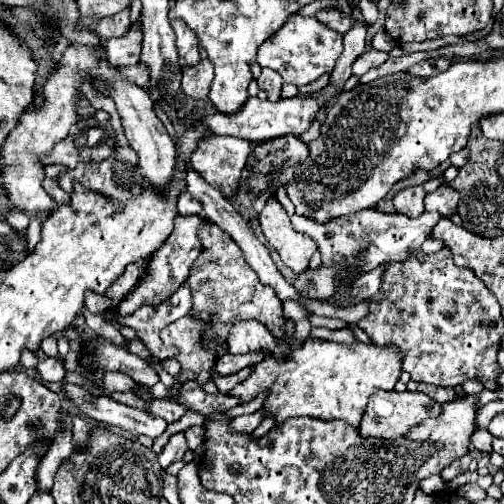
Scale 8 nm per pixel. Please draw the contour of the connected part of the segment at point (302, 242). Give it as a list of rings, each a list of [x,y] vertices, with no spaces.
[[[273,196],[261,210],[261,230],[267,242],[277,250],[281,260],[295,274],[307,270],[309,258],[317,250],[317,244],[307,234],[299,234],[297,230],[293,230],[287,212]]]

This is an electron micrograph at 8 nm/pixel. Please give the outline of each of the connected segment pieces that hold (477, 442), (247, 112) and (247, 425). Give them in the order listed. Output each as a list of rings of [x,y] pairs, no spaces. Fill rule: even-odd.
[[[477,428],[471,436],[471,444],[475,450],[483,452],[483,454],[491,454],[491,434],[485,428]]]
[[[295,96],[295,98],[281,98],[277,102],[269,102],[269,100],[259,100],[259,98],[249,98],[249,102],[241,108],[241,112],[237,114],[213,114],[207,116],[205,122],[209,128],[215,128],[217,134],[233,134],[245,140],[255,140],[255,142],[263,142],[263,140],[273,140],[279,136],[287,136],[287,134],[303,134],[309,124],[311,118],[315,118],[315,114],[321,110],[321,106],[313,100],[313,98],[305,98],[305,96]]]
[[[255,412],[255,414],[247,414],[247,416],[239,416],[231,420],[231,428],[233,432],[243,432],[243,434],[251,434],[263,420],[263,412]]]

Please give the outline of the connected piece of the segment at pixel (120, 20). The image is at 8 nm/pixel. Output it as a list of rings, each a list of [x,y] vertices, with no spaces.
[[[129,8],[125,12],[119,12],[115,16],[107,16],[103,18],[95,32],[103,38],[103,40],[109,40],[109,38],[115,38],[115,36],[123,36],[123,32],[127,32],[127,28],[131,28],[131,22],[129,22]]]

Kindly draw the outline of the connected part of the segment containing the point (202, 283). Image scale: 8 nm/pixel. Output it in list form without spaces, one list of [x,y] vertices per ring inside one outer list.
[[[207,222],[203,228],[199,228],[199,240],[203,244],[203,252],[191,266],[191,276],[187,280],[193,294],[193,310],[197,314],[211,312],[215,316],[215,324],[205,334],[203,344],[209,346],[213,352],[225,352],[225,336],[231,330],[231,320],[261,320],[265,300],[271,300],[271,288],[259,282],[257,274],[245,262],[241,248],[231,240],[227,232],[223,232],[213,222]]]

